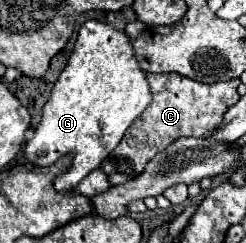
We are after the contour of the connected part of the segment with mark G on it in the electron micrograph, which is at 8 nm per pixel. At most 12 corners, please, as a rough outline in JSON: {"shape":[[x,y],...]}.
{"shape":[[82,24],[26,142],[72,190],[152,92],[126,32]]}

